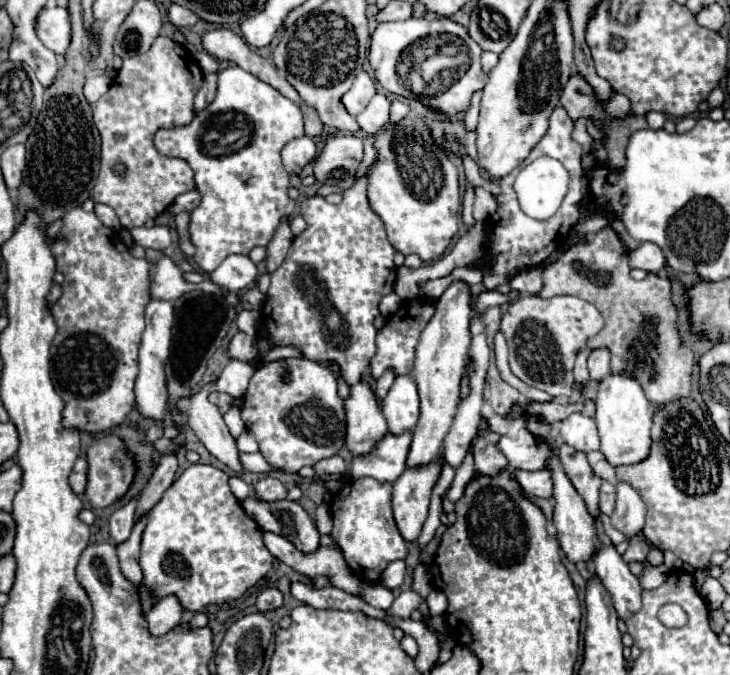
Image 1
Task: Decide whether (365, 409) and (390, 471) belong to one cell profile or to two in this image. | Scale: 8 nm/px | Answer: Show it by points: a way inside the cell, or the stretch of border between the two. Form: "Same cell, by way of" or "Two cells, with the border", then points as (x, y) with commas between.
Two cells, with the border (353, 457), (369, 454), (376, 446), (376, 443), (388, 433)

